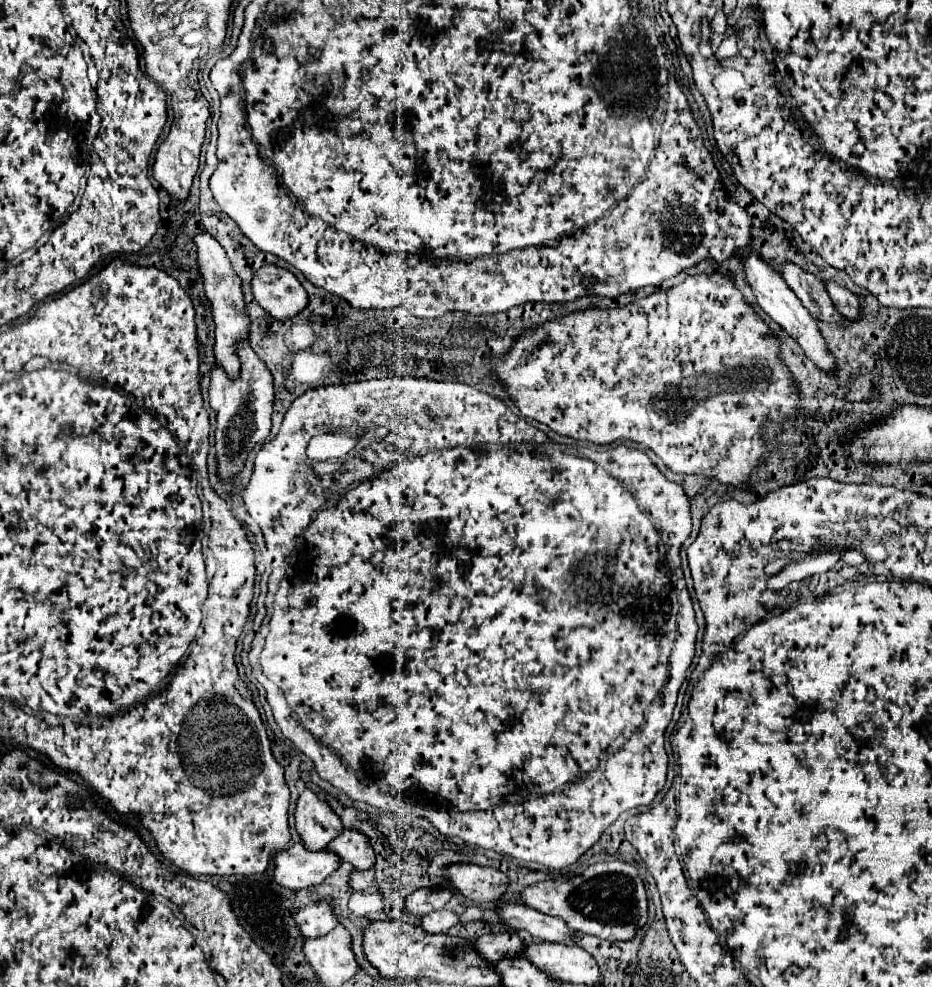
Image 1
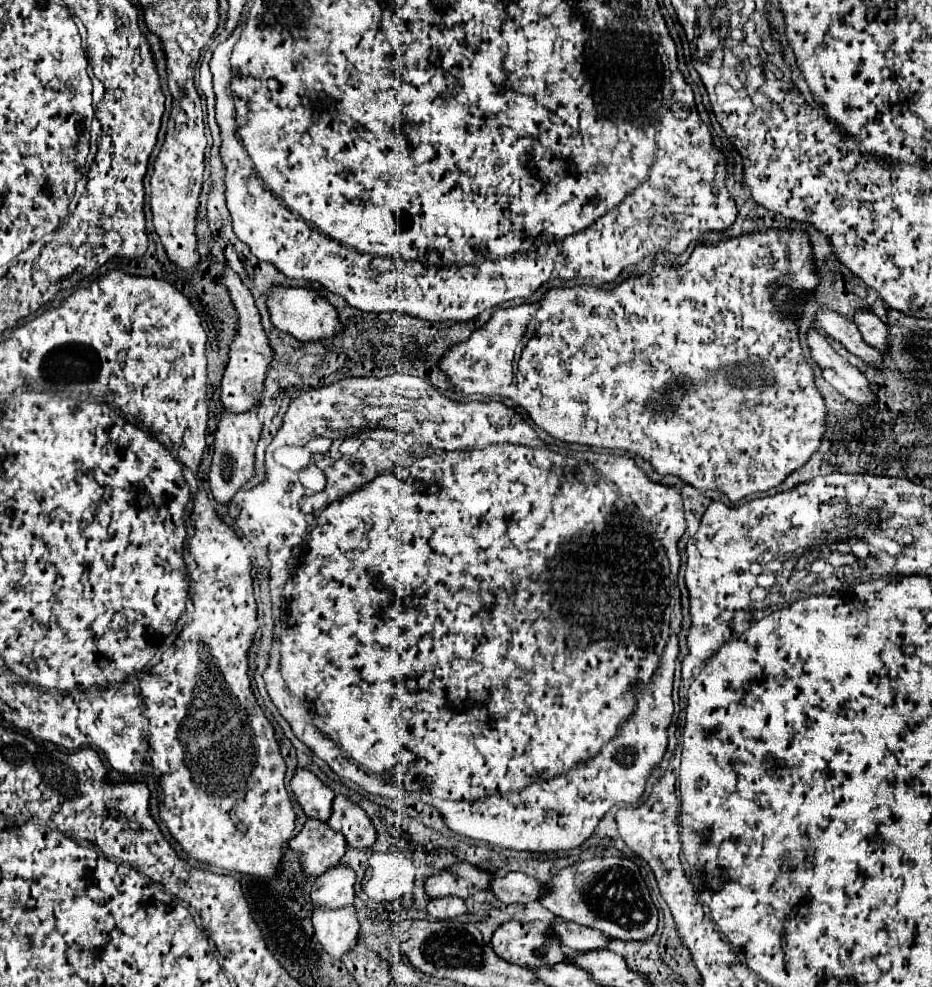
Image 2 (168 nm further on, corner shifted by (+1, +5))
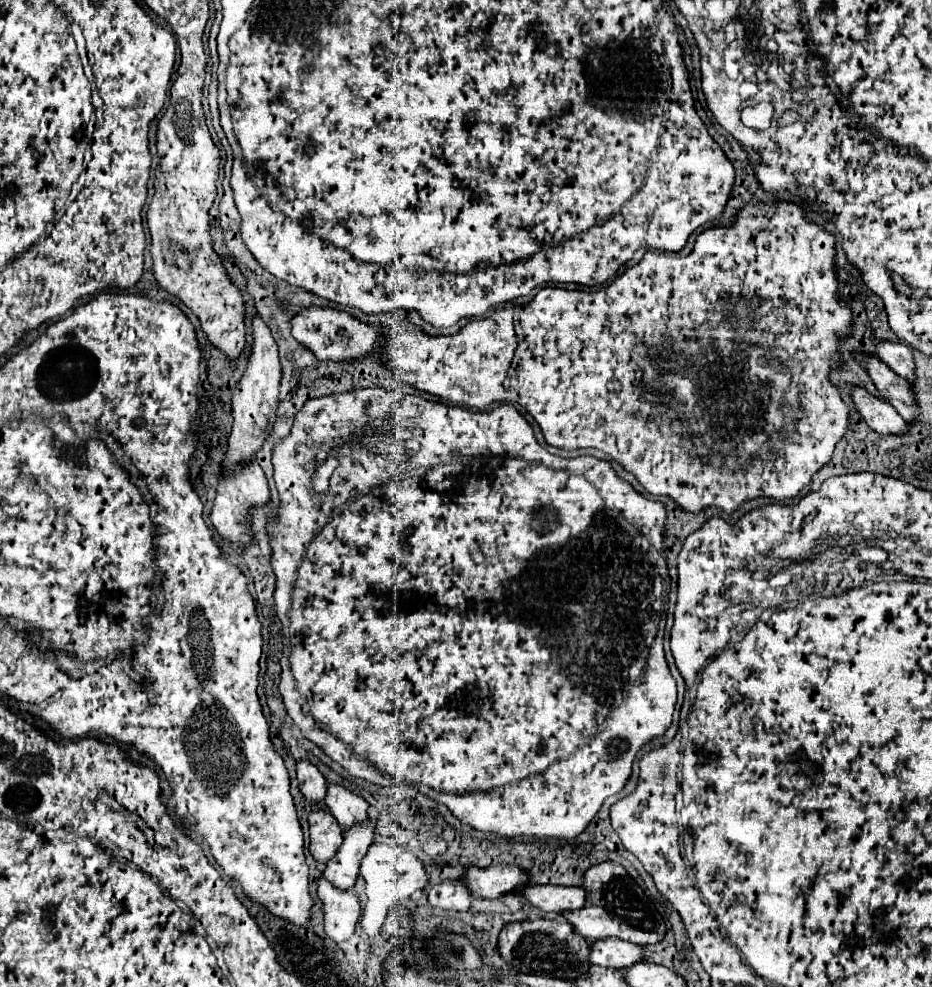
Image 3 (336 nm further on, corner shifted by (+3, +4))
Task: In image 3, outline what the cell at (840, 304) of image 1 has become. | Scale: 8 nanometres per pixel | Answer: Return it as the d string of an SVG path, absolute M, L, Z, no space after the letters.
M880 342L878 344L878 358L888 364L898 376L906 378L910 384L914 382L914 356L910 346L902 342Z

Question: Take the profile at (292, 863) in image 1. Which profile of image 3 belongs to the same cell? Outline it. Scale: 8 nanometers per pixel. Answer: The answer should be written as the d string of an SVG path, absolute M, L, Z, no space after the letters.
M324 808L310 812L308 824L310 824L310 854L314 856L314 860L326 864L328 858L332 858L338 846L342 844L342 828L336 822L336 818Z

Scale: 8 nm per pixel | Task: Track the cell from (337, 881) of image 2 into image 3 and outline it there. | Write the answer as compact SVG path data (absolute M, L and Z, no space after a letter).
M368 818L366 822L354 824L350 830L344 832L344 842L338 848L338 852L326 862L324 876L340 888L352 888L358 878L360 860L368 852L368 846L372 844L376 828L376 818Z

